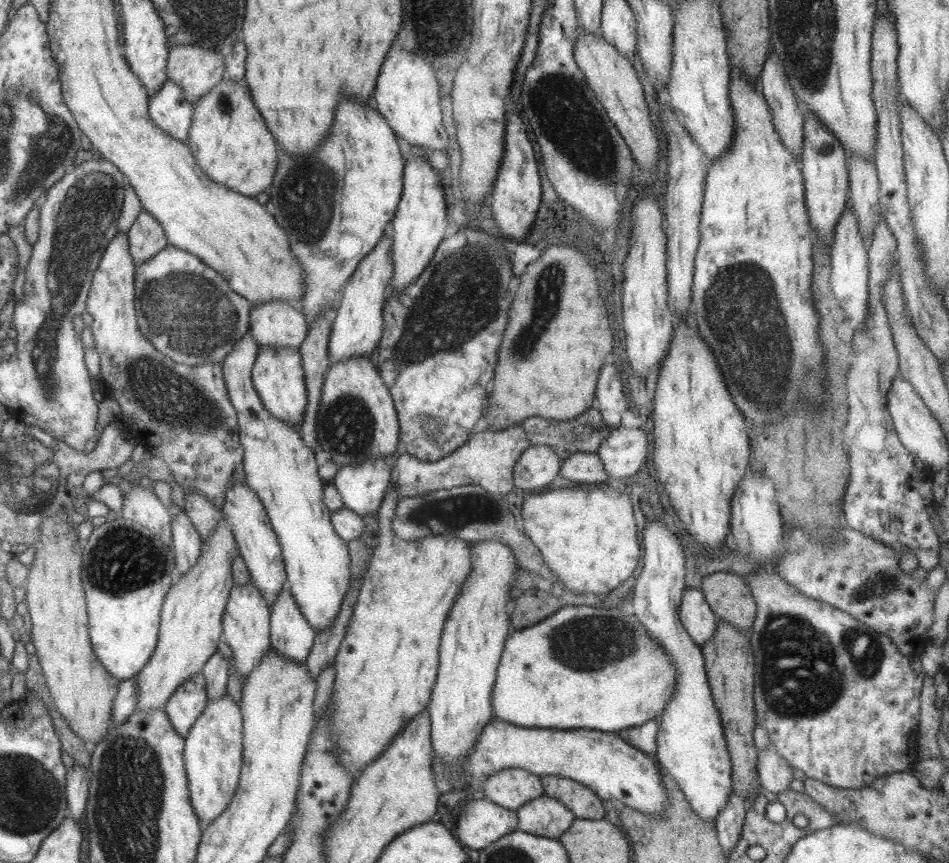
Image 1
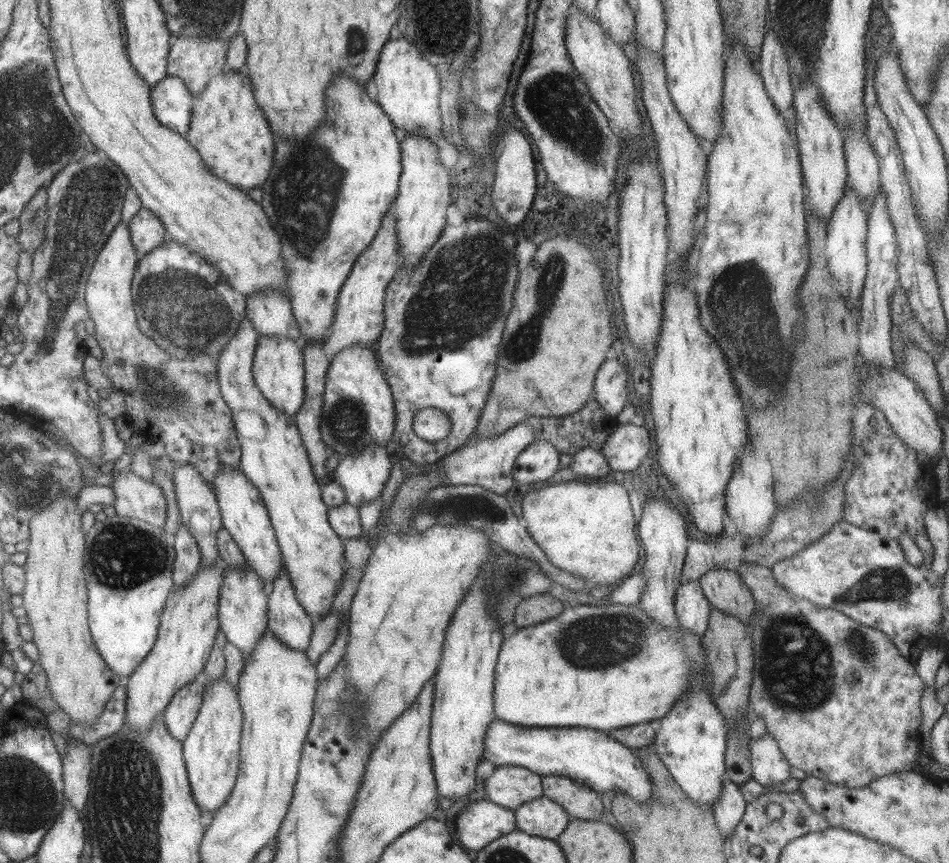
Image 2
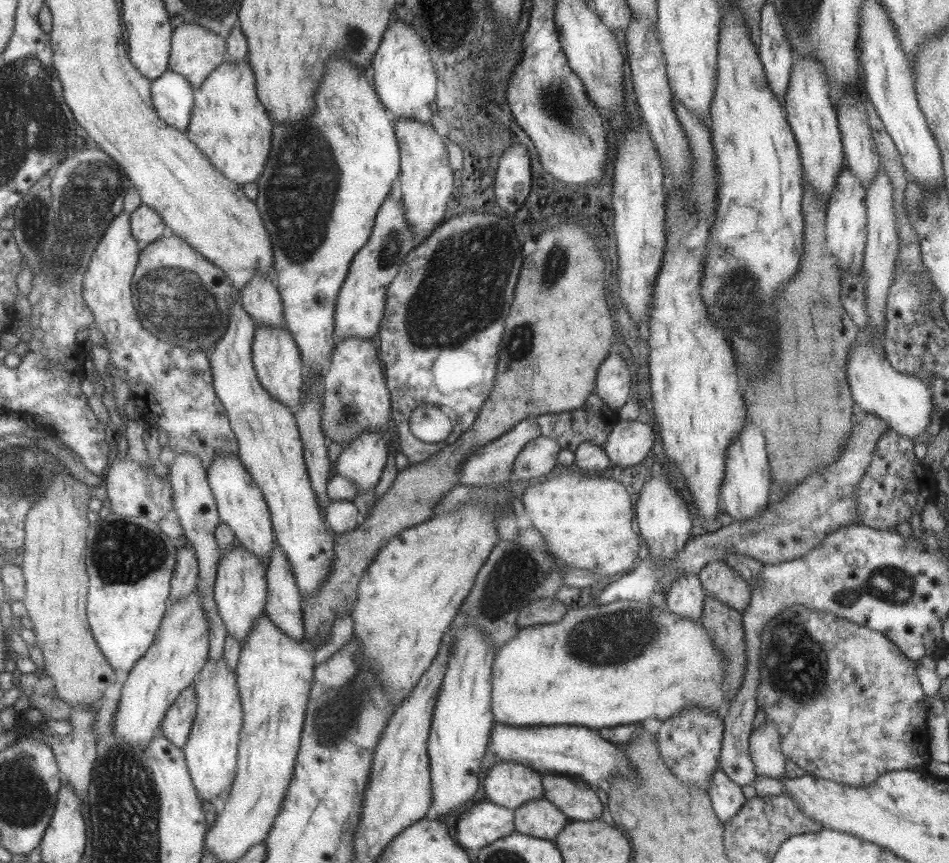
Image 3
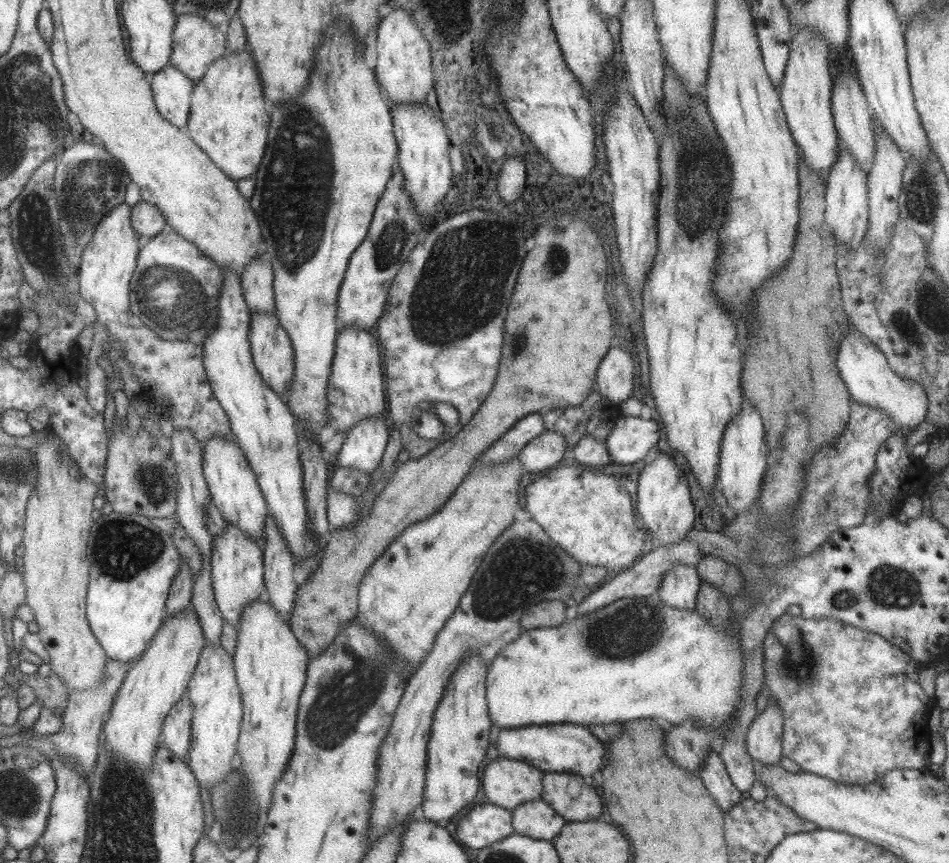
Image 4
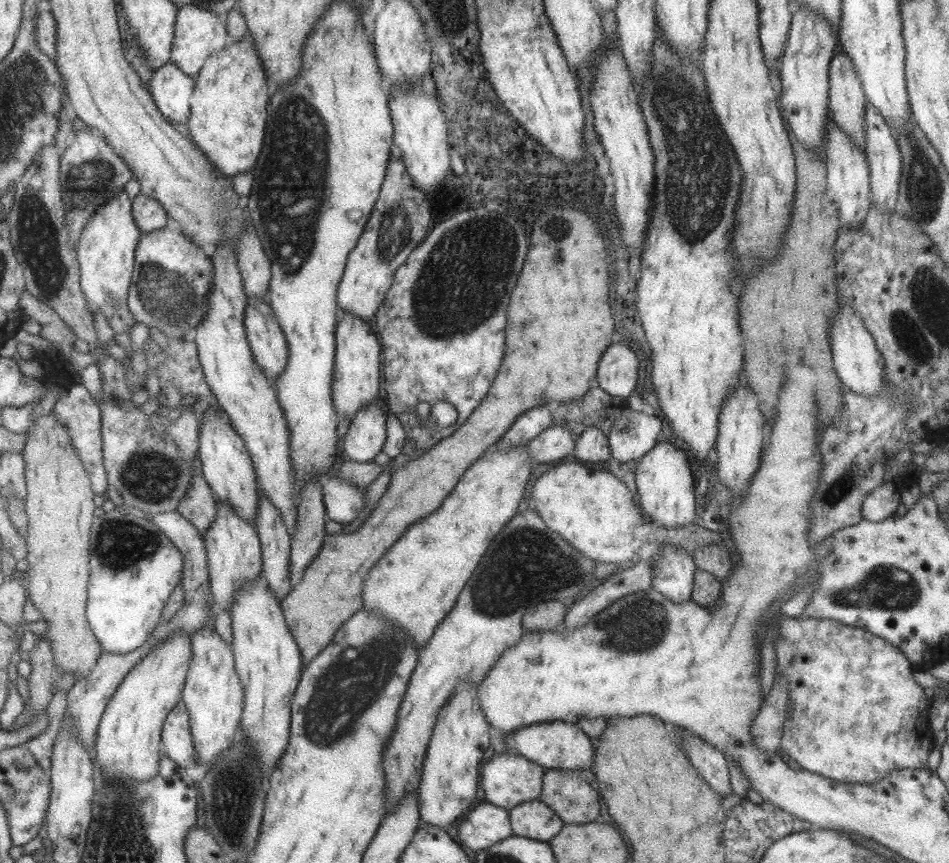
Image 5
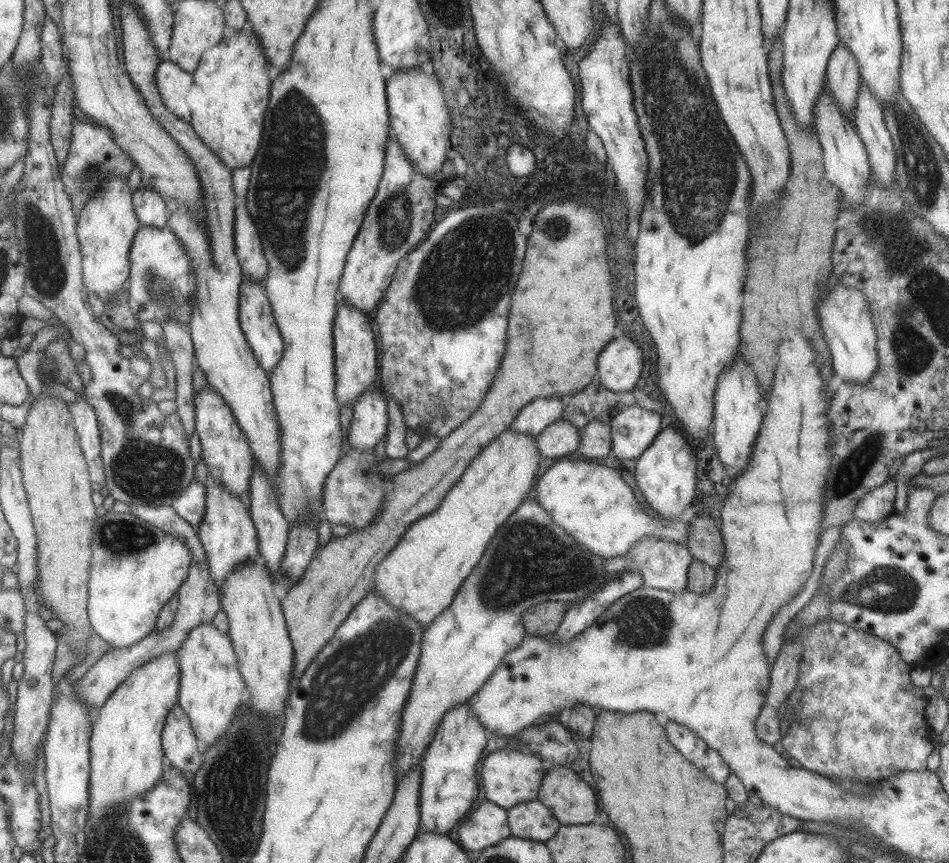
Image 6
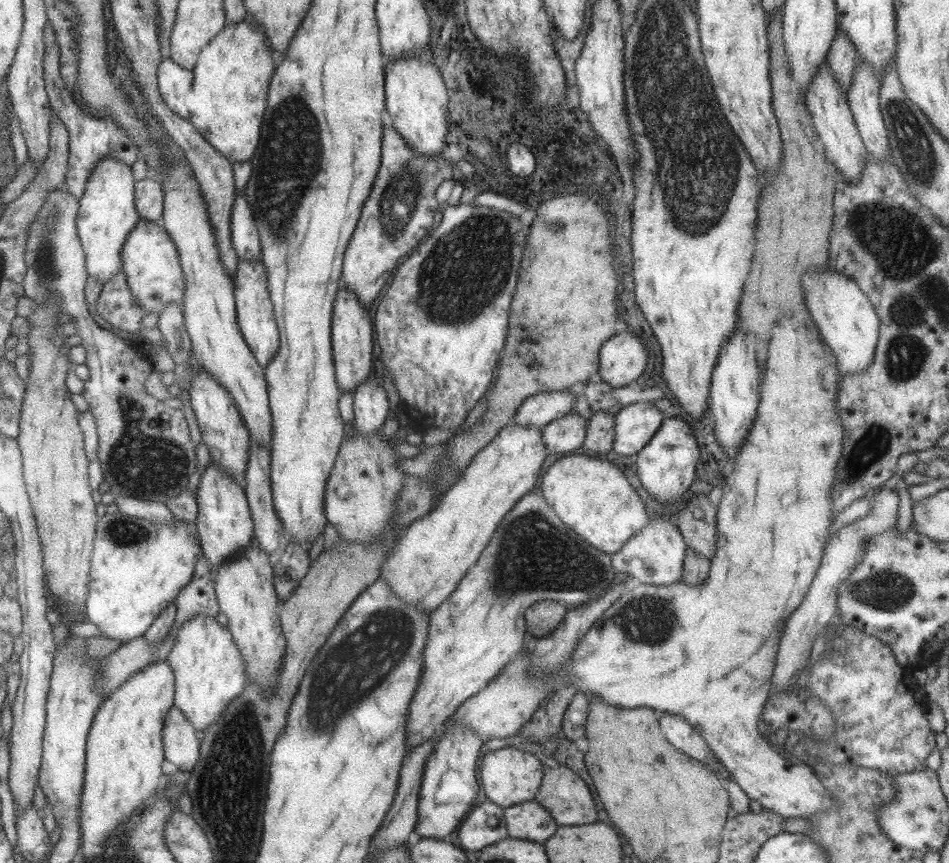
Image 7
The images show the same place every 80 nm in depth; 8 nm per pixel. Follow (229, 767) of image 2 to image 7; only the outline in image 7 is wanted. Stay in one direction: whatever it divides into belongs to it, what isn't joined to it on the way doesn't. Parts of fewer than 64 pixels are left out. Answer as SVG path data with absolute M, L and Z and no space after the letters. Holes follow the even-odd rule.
M193 616L175 634L174 645L164 660L174 676L173 706L178 708L196 730L211 724L225 705L244 687L245 665L233 637L215 617Z

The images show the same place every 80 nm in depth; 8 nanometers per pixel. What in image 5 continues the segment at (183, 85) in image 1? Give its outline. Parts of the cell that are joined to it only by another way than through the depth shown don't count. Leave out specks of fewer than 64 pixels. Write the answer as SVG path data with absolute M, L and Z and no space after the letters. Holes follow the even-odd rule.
M181 6L176 10L174 37L168 63L195 78L207 56L225 48L230 43L225 25L220 18L199 6Z

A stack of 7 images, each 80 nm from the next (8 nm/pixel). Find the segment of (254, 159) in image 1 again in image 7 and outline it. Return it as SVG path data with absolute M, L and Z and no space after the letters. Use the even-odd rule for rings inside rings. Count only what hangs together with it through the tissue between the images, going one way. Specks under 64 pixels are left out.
M237 22L226 24L219 34L215 34L200 51L191 69L193 82L185 97L189 111L188 122L197 130L217 152L220 152L229 162L247 161L254 153L261 130L261 116L266 107L267 88L274 73L273 56L267 37L255 22Z

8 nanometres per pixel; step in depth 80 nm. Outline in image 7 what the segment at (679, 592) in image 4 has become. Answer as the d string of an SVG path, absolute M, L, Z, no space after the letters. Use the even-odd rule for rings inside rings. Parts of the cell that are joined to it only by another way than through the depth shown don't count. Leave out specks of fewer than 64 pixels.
M649 514L647 524L643 530L633 534L629 541L611 557L611 564L615 572L625 572L635 582L648 585L672 585L679 581L686 545L679 530L675 528L675 517L667 514Z

